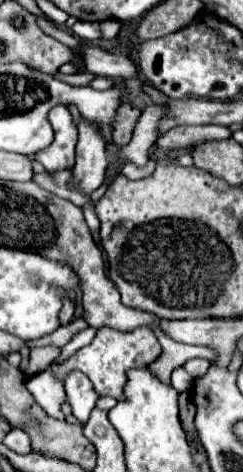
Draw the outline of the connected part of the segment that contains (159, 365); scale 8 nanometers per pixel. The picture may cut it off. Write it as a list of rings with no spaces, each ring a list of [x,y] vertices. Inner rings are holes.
[[[154,330],[160,346],[162,346],[162,354],[156,362],[150,364],[150,370],[162,380],[162,382],[170,382],[170,374],[172,370],[176,370],[178,366],[182,366],[188,358],[206,358],[210,362],[214,362],[218,358],[218,352],[214,348],[208,346],[188,346],[188,344],[180,344],[180,342],[172,342],[164,332]]]

